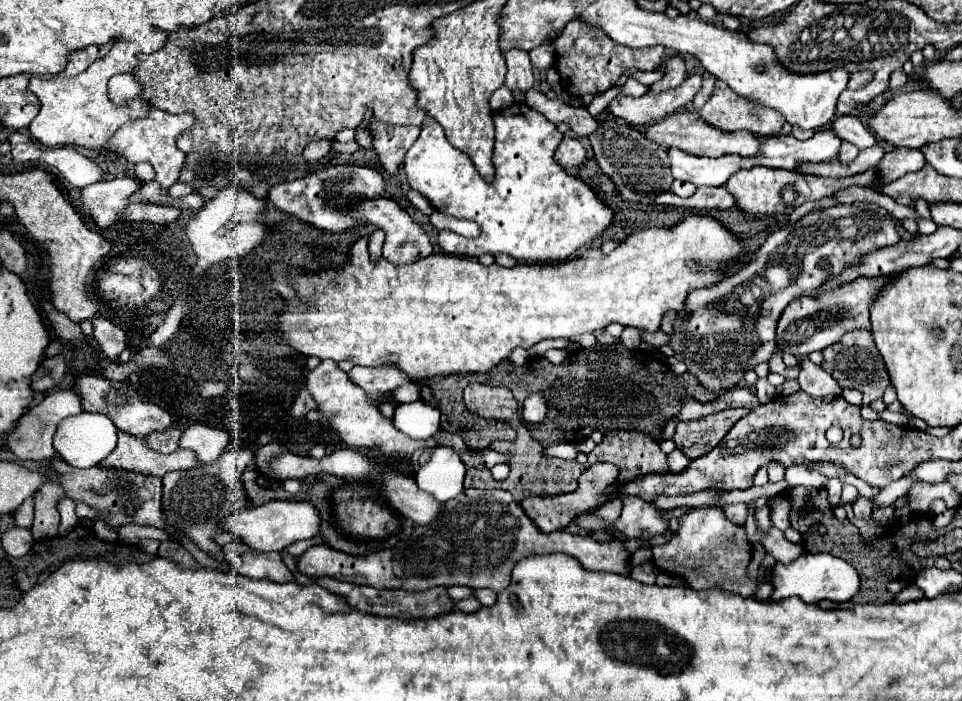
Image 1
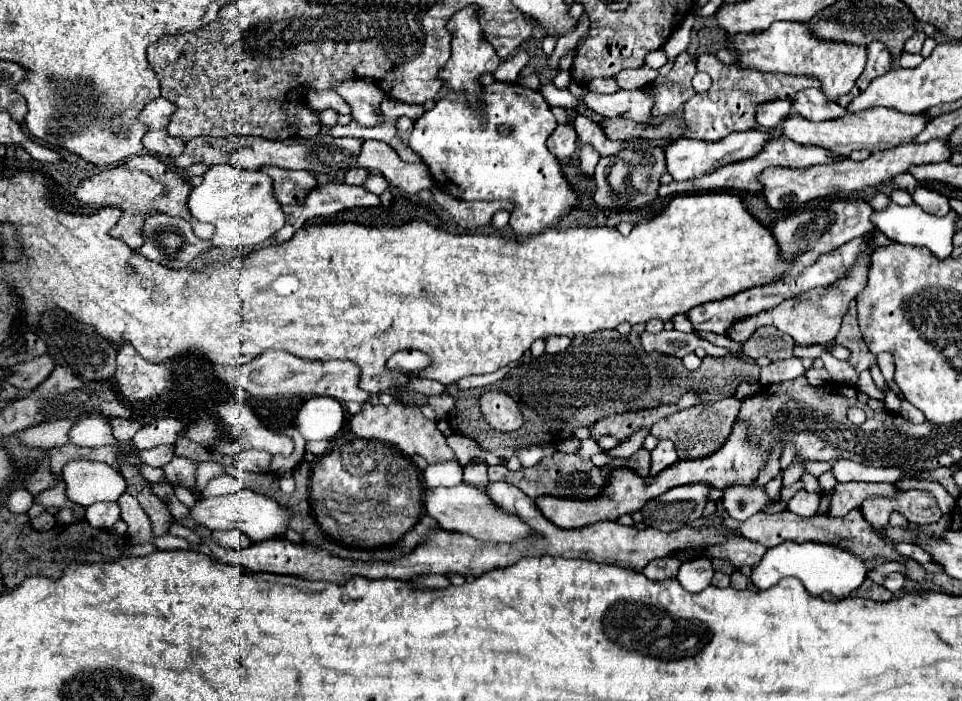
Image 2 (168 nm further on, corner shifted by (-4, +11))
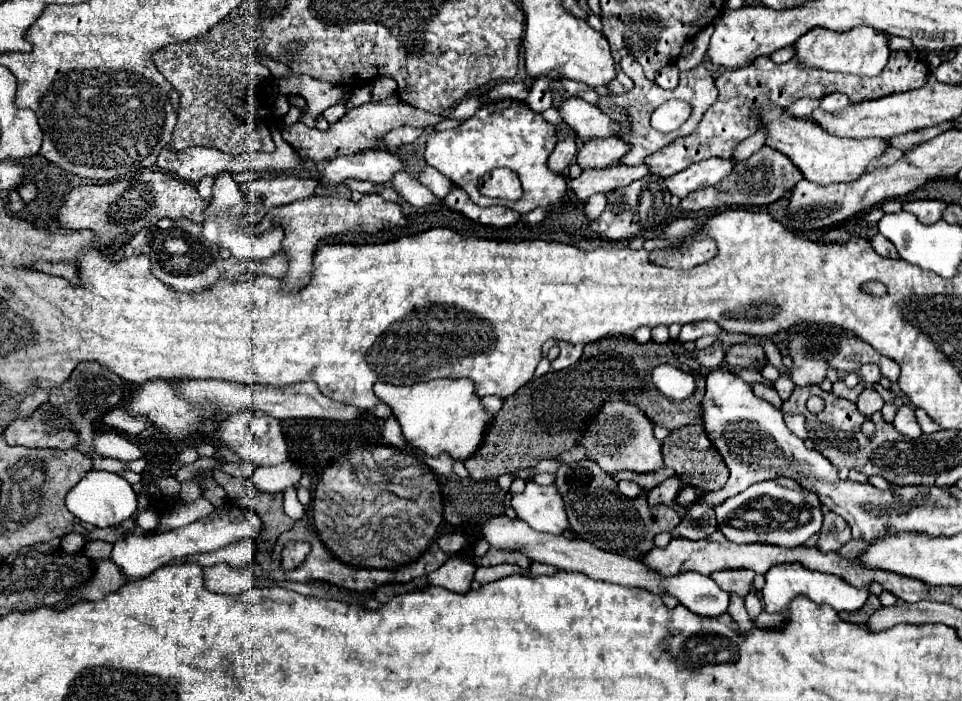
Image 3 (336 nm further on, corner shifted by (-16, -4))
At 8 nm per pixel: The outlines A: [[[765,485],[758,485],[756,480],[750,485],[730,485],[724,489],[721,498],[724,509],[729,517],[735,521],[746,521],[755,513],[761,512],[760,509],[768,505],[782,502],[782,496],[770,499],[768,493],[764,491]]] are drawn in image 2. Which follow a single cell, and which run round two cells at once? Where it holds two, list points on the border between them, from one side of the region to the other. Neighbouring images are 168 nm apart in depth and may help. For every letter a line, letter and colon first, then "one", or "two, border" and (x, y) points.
A: one

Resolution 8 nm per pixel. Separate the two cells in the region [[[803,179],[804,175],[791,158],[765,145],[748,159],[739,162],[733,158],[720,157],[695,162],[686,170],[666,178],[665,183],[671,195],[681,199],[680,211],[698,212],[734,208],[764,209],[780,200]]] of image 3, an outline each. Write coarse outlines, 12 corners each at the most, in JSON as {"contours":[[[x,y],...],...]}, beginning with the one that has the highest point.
{"contours":[[[768,145],[680,211],[764,209],[804,179]],[[712,157],[665,179],[671,195],[720,184],[737,160]]]}

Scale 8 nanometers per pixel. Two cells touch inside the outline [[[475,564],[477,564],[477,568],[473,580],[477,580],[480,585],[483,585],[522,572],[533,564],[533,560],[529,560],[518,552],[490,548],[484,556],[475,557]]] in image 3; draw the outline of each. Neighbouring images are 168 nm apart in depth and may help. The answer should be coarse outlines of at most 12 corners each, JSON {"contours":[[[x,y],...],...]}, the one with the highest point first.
{"contours":[[[490,548],[475,557],[477,566],[513,563],[524,570],[533,564],[518,552]],[[513,563],[477,566],[473,580],[489,584],[522,569]]]}

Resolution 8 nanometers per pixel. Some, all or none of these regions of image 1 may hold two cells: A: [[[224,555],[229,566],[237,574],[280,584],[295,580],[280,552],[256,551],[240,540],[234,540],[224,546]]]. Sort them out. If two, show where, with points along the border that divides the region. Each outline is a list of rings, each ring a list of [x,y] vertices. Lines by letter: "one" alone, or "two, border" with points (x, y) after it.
A: one

